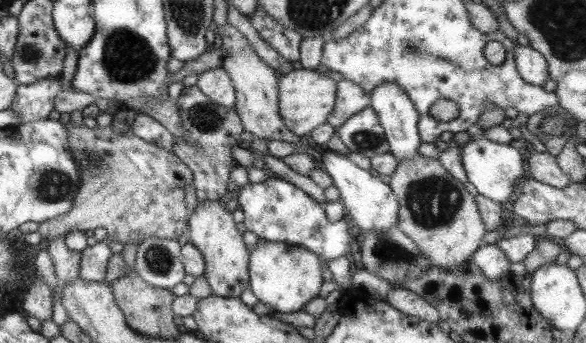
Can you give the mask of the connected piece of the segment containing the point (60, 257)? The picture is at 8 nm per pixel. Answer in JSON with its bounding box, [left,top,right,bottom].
[46,234,81,298]

